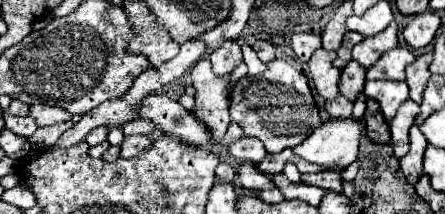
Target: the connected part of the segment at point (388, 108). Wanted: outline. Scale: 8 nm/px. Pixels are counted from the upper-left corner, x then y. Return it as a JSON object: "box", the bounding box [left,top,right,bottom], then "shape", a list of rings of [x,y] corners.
{"box":[364,81,408,121],"shape":[[[366,81],[364,95],[376,99],[380,103],[382,115],[390,121],[400,103],[408,99],[408,85],[404,81]]]}

